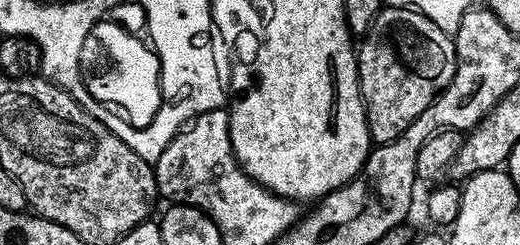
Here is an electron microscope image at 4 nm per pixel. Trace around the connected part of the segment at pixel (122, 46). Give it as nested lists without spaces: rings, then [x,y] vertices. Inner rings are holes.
[[[101,19],[95,23],[91,40],[104,47],[115,70],[106,76],[98,73],[87,78],[90,96],[100,105],[108,103],[124,110],[124,117],[129,126],[147,127],[159,111],[161,103],[161,67],[158,54],[144,39],[138,39],[116,22],[108,20]]]

